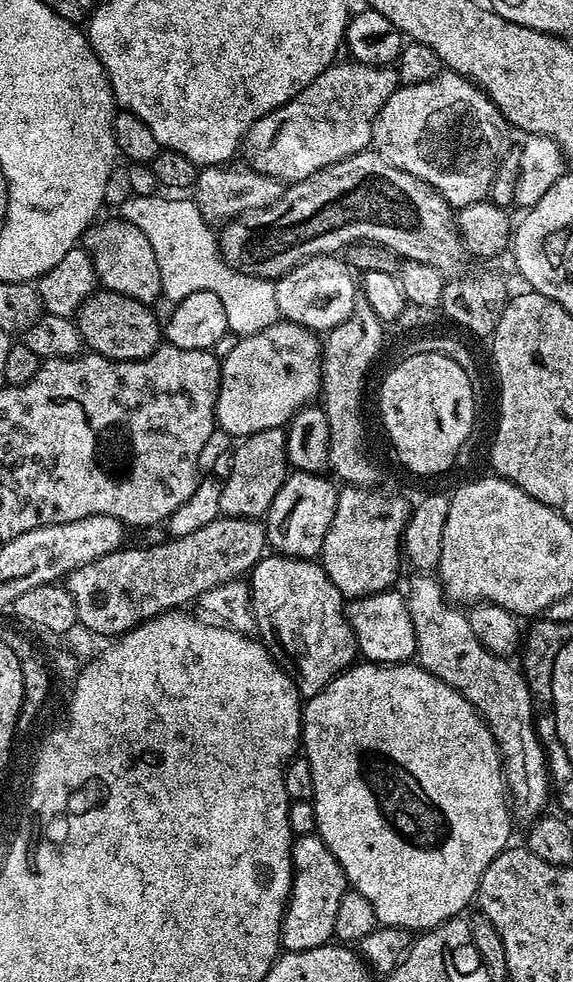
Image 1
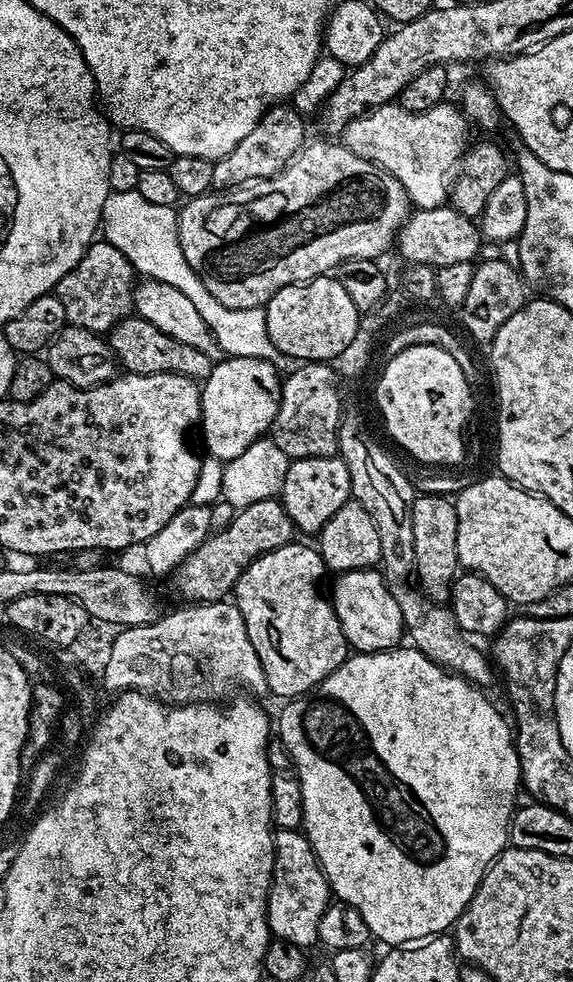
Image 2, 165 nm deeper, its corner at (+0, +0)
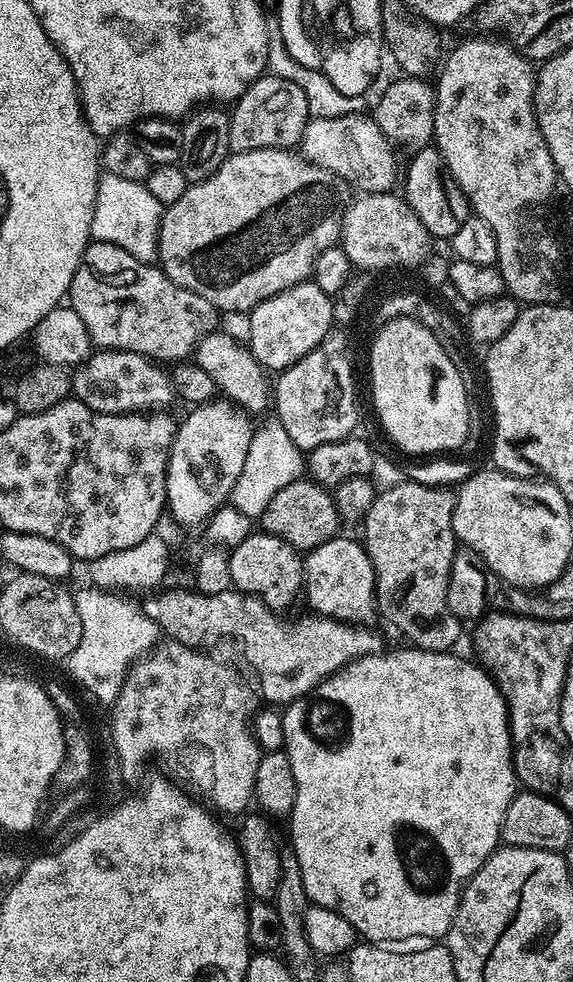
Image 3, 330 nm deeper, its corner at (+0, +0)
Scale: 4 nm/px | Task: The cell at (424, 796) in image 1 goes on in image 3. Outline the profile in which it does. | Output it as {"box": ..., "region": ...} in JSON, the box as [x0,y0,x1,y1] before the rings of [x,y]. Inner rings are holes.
{"box":[282,646,518,942],"region":[[[415,646],[403,647],[397,652],[381,650],[375,656],[362,656],[352,661],[336,675],[327,676],[318,687],[312,689],[307,699],[293,700],[282,712],[284,748],[290,758],[290,766],[294,766],[294,782],[298,786],[290,817],[290,847],[298,858],[306,894],[312,904],[342,914],[342,918],[346,918],[356,933],[368,942],[412,940],[415,936],[425,936],[428,939],[425,941],[432,942],[435,936],[447,937],[460,905],[460,895],[464,893],[464,885],[501,843],[500,827],[518,791],[516,770],[512,763],[508,706],[491,676],[479,663],[453,656],[451,651],[427,652]]]}

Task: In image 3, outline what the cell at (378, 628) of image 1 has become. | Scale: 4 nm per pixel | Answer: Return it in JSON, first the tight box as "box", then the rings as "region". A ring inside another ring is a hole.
{"box":[302,534,378,626],"region":[[[337,534],[332,537],[331,540],[328,540],[322,546],[318,546],[317,548],[313,548],[311,552],[307,553],[303,557],[304,561],[304,587],[302,589],[303,595],[306,597],[308,595],[308,604],[313,608],[313,613],[319,614],[324,618],[331,618],[333,620],[341,620],[344,624],[350,624],[353,626],[368,626],[373,622],[372,619],[377,619],[378,609],[376,607],[376,575],[374,574],[374,566],[370,562],[370,558],[368,557],[368,552],[365,550],[363,543],[359,539],[356,540],[347,540],[344,537],[344,534]]]}

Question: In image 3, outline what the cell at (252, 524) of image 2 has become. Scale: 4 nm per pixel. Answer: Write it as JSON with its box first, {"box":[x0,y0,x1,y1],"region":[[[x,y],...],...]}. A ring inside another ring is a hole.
{"box":[258,478,342,554],"region":[[[311,478],[295,480],[290,486],[278,490],[278,494],[270,498],[270,506],[262,510],[258,524],[264,527],[261,529],[267,535],[282,538],[282,542],[304,554],[331,540],[342,528],[333,493]]]}

